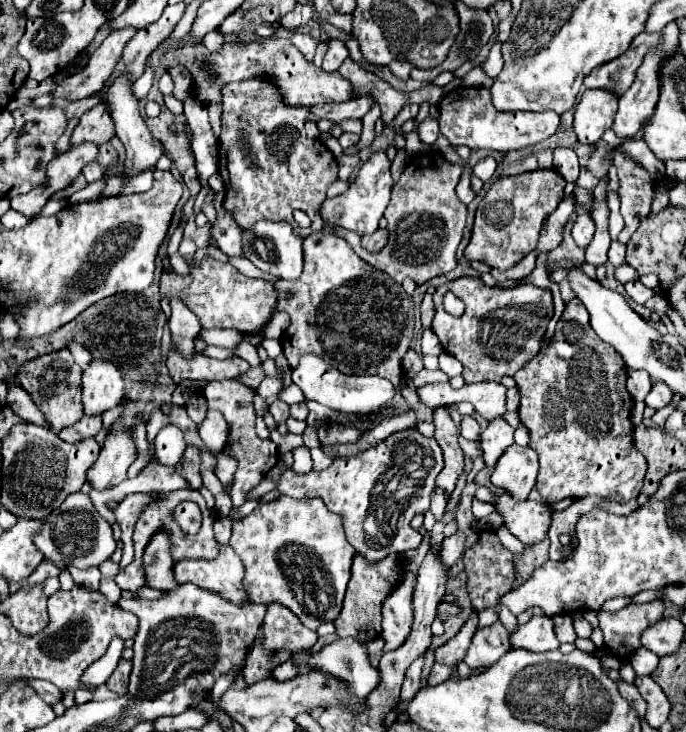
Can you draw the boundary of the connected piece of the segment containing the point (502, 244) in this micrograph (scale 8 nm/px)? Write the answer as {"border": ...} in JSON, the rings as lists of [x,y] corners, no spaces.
{"border":[[[554,168],[498,178],[478,204],[472,238],[464,250],[464,256],[470,262],[480,260],[502,272],[518,264],[528,252],[536,248],[546,218],[564,198],[564,186],[566,180]]]}

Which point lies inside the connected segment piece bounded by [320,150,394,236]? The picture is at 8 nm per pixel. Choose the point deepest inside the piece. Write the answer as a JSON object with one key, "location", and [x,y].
{"location":[360,209]}

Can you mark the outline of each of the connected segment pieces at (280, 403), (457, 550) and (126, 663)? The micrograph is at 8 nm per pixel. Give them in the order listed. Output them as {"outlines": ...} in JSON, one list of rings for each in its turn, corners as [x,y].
{"outlines":[[[[276,398],[276,400],[274,400],[274,404],[270,404],[270,414],[272,414],[272,416],[274,416],[274,420],[280,424],[280,422],[286,422],[286,418],[290,416],[288,408],[290,408],[290,406],[288,406],[284,400]]],[[[456,532],[454,536],[444,538],[442,550],[440,550],[440,558],[444,560],[444,564],[448,564],[448,568],[456,564],[456,560],[460,558],[462,552],[464,552],[464,536],[462,534]]],[[[120,658],[116,670],[112,672],[112,676],[106,682],[108,690],[112,690],[116,694],[124,694],[128,690],[128,676],[130,676],[130,660]]]]}

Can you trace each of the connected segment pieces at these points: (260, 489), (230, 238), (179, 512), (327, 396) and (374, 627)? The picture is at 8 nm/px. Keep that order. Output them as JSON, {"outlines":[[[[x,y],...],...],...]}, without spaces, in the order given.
{"outlines":[[[[265,477],[260,482],[260,484],[247,495],[246,500],[248,501],[251,499],[258,499],[258,498],[262,497],[264,494],[266,494],[267,492],[269,492],[275,488],[276,488],[276,484],[274,484],[274,482],[272,482],[270,479]]],[[[216,192],[214,194],[214,208],[218,210],[220,214],[220,220],[216,222],[214,230],[212,230],[212,236],[216,238],[218,246],[222,252],[226,252],[228,256],[238,256],[238,258],[244,258],[244,250],[242,250],[242,228],[232,222],[232,214],[230,212],[224,212],[224,208],[220,206],[222,204],[222,198],[224,194],[222,192]]],[[[182,502],[176,510],[174,510],[174,518],[178,520],[180,528],[188,534],[196,534],[200,530],[200,508],[196,502]]],[[[306,354],[300,358],[298,368],[292,370],[292,382],[300,386],[300,390],[304,392],[306,400],[314,400],[320,402],[332,410],[338,412],[354,412],[354,414],[372,414],[376,412],[380,406],[388,404],[396,394],[396,386],[390,384],[390,380],[380,378],[380,376],[348,376],[338,372],[336,368],[332,368],[330,364],[326,364],[324,360],[320,360],[314,354]]],[[[356,554],[354,562],[352,562],[352,578],[348,582],[348,590],[346,590],[346,598],[344,598],[344,606],[340,616],[334,620],[336,626],[336,634],[338,636],[350,636],[362,644],[372,642],[374,638],[380,636],[382,632],[382,614],[380,614],[380,606],[382,600],[390,594],[390,588],[400,580],[400,568],[398,566],[398,554],[390,554],[384,560],[378,562],[368,562],[364,560],[364,556]]]]}

